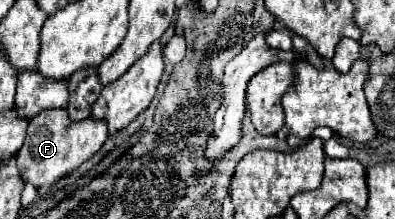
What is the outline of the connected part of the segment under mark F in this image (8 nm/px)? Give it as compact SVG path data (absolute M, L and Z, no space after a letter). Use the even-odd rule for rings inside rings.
M66 109L42 111L42 115L34 115L28 123L28 133L22 149L18 151L18 169L24 181L34 187L52 185L62 175L76 169L80 163L88 161L108 139L106 123L98 123L98 119L84 119L82 123L70 123L70 115Z

